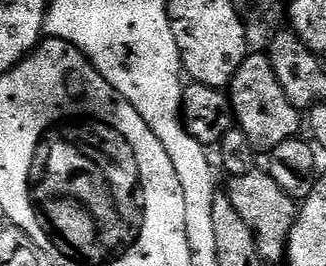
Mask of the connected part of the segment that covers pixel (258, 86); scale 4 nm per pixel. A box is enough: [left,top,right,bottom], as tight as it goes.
[229,53,301,153]

